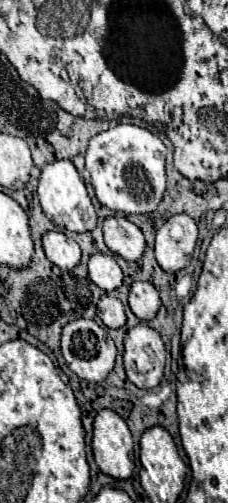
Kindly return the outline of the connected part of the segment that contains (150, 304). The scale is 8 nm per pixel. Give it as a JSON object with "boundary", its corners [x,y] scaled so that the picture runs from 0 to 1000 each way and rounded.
{"boundary":[[[579,561],[561,577],[561,608],[614,636],[667,636],[702,612],[702,588],[658,561]]]}

